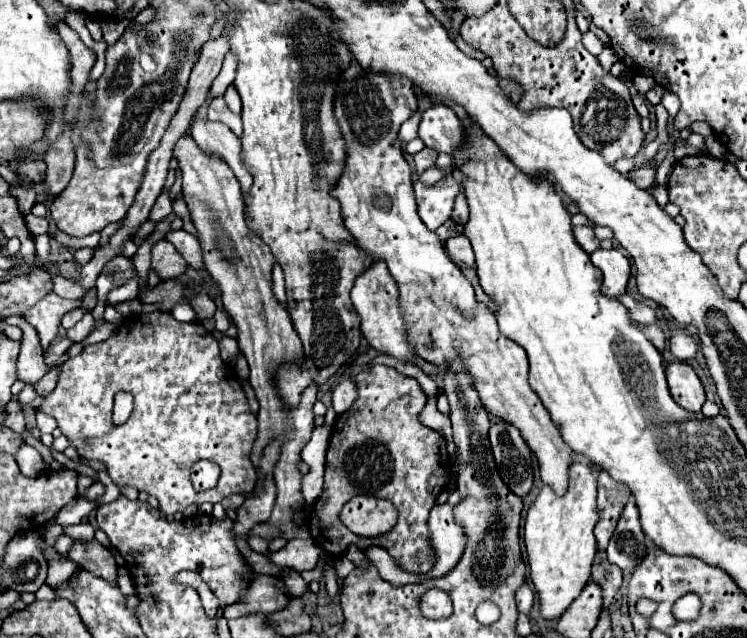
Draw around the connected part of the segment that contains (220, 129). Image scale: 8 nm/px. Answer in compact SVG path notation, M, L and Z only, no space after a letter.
M194 120L190 126L190 136L200 146L200 150L222 158L238 178L242 192L248 194L252 188L252 176L242 162L240 138L226 124L210 120Z

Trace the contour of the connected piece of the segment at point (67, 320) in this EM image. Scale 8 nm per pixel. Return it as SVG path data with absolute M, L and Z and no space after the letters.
M76 308L76 310L72 310L72 312L68 312L64 318L62 318L62 326L66 328L66 330L70 330L84 314L88 314L88 310L84 310L84 308Z

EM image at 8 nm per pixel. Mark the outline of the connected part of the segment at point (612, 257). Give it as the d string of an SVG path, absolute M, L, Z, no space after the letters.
M598 248L590 254L590 260L604 274L602 292L608 298L620 298L622 294L626 294L626 284L628 284L628 278L630 278L630 262L620 250Z

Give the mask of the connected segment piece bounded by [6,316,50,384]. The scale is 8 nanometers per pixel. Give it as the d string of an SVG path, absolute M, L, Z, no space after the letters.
M22 316L6 318L6 322L20 326L24 332L22 350L18 356L18 380L26 384L36 384L50 370L50 366L44 364L44 350L40 346L40 340L36 338L36 330L32 330L32 326L28 326L28 322Z

